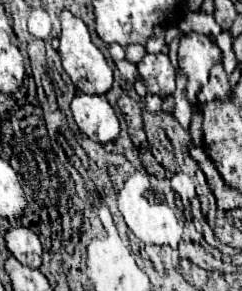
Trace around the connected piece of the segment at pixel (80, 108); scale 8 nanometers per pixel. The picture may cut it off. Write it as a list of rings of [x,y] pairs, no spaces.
[[[77,93],[71,101],[71,113],[79,129],[97,143],[111,143],[119,135],[119,119],[105,95]]]

